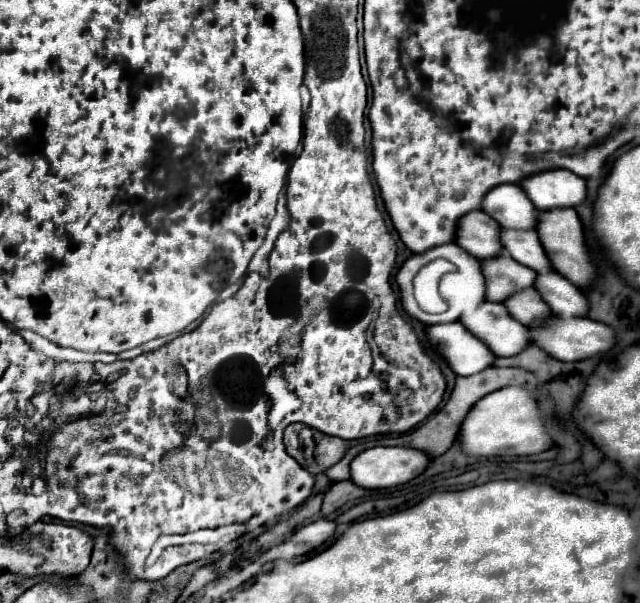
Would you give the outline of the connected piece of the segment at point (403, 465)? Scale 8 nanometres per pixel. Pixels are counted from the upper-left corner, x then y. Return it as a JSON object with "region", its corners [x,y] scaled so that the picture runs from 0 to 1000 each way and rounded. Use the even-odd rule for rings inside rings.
{"region":[[[614,740],[614,743],[577,743],[567,753],[561,753],[552,766],[548,766],[548,796],[564,806],[564,809],[577,809],[577,813],[592,813],[592,809],[614,809],[623,803],[633,803],[645,793],[652,793],[670,769],[673,769],[673,756],[664,750],[652,750],[648,743],[630,743],[630,740]]]}

